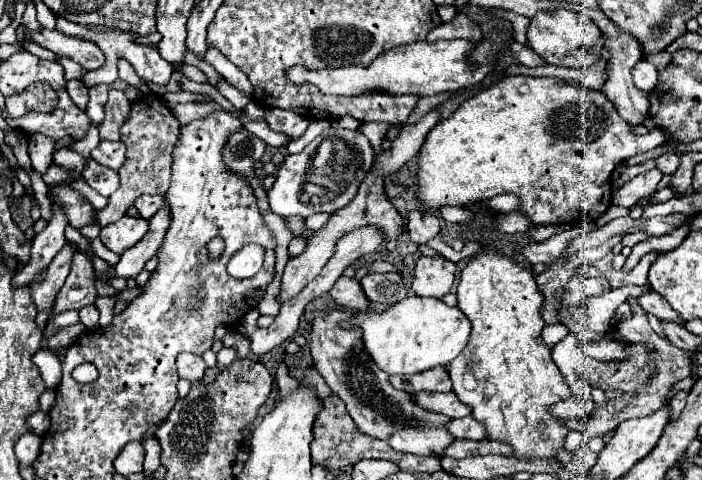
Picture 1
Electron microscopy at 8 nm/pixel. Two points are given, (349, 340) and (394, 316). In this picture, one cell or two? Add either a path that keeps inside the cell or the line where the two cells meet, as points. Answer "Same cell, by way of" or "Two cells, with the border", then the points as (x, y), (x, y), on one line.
Two cells, with the border (353, 313), (352, 317), (344, 320), (340, 326), (348, 330), (359, 328), (364, 352), (375, 362), (375, 365), (381, 371), (390, 376)

